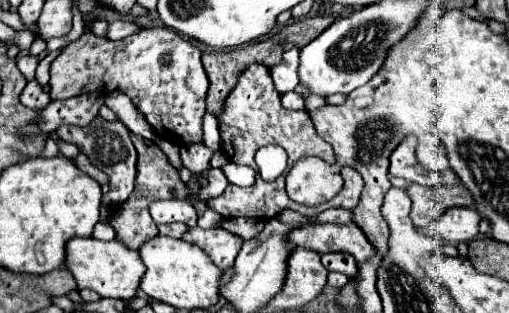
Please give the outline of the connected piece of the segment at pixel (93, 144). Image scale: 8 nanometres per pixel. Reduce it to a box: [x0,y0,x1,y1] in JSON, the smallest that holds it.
[57,117,137,205]

